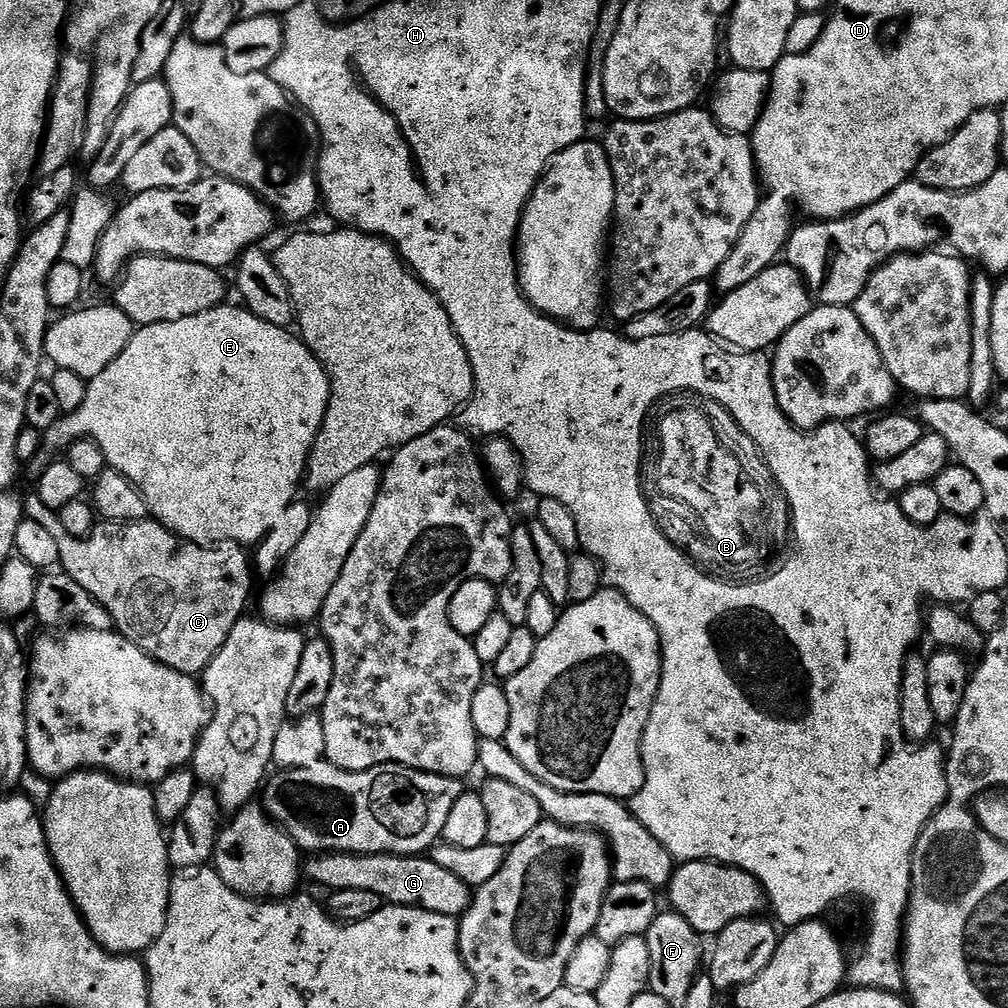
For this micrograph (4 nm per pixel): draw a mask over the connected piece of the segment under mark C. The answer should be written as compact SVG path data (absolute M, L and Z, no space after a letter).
M151 518L139 520L133 524L100 522L92 529L90 535L83 538L70 534L66 530L66 526L62 526L62 522L52 524L52 528L48 528L48 532L54 537L54 542L58 542L59 567L64 575L74 578L74 582L78 582L78 586L82 586L82 590L89 592L108 611L115 631L125 636L130 642L134 642L134 646L138 646L138 650L142 650L150 658L162 662L170 670L178 670L187 676L199 677L210 661L218 654L218 650L222 650L226 638L230 638L230 630L234 630L234 626L245 615L244 607L247 606L248 595L252 592L254 568L250 563L249 553L247 556L244 553L247 551L239 544L218 544L215 546L192 544L189 540L180 539L169 528L165 528L163 524L158 524Z

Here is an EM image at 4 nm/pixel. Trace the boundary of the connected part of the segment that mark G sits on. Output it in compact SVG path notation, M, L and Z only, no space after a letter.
M330 852L316 854L307 861L306 876L316 884L332 892L338 890L371 890L384 900L385 905L397 904L418 910L430 910L434 914L446 914L457 918L472 904L473 889L462 878L442 870L427 855L391 856L382 854L360 855L359 852Z

